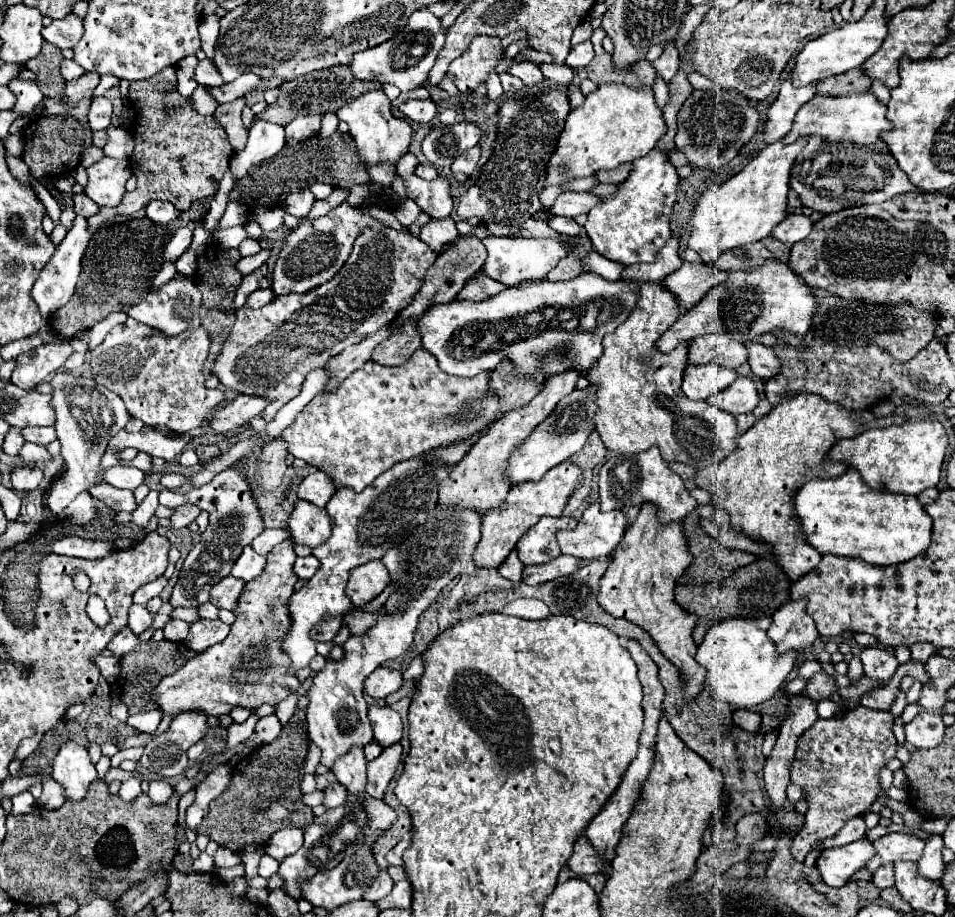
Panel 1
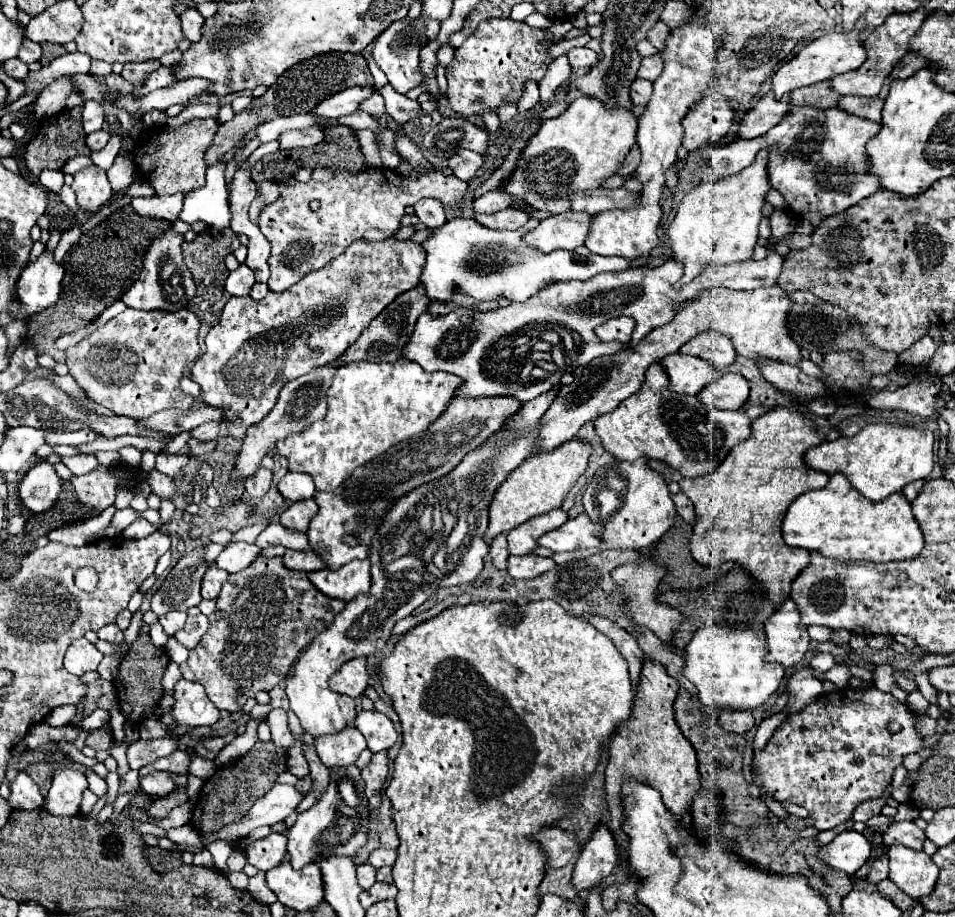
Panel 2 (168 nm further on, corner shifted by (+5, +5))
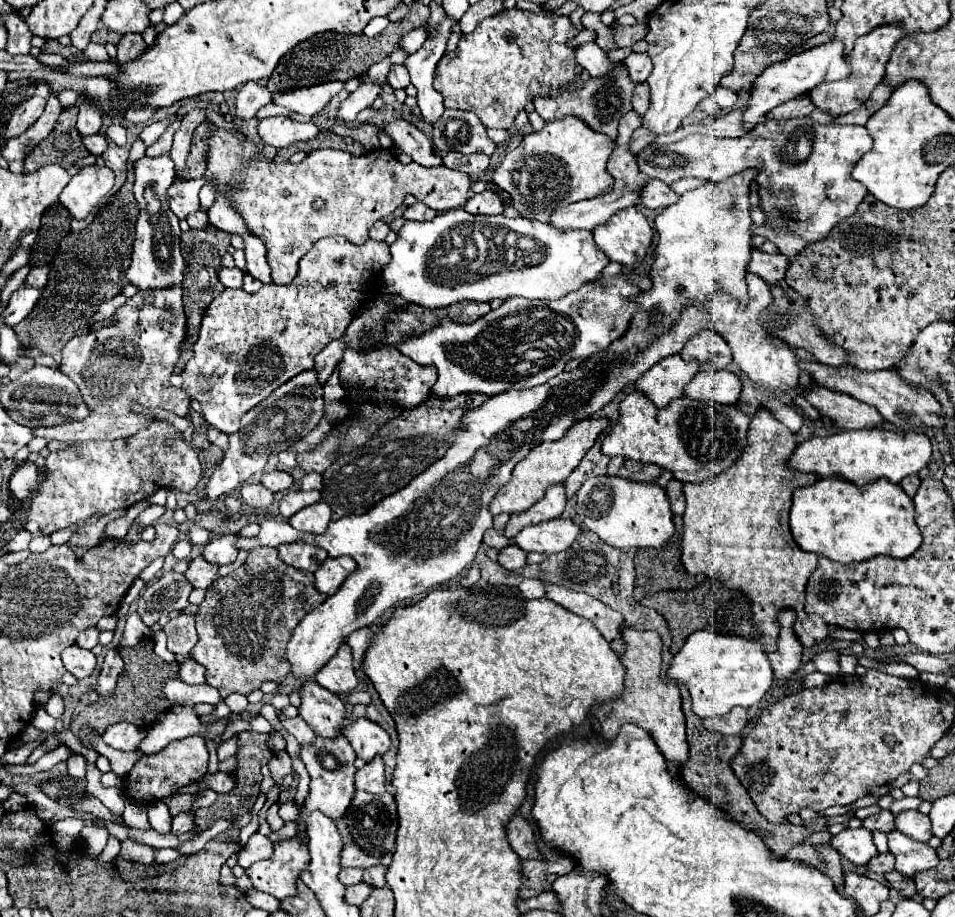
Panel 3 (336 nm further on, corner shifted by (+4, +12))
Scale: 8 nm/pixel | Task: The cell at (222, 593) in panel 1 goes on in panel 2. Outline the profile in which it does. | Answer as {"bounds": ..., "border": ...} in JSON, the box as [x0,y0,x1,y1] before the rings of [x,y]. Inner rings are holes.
{"bounds":[201,566,227,600],"border":[[[211,566],[205,576],[203,576],[203,582],[201,582],[201,596],[205,600],[215,600],[219,596],[219,590],[223,586],[223,582],[227,580],[227,572],[217,568],[217,566]]]}

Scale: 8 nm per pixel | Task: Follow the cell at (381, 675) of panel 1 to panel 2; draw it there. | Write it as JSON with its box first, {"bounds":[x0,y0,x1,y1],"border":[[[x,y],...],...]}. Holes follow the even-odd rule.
{"bounds":[329,658,367,698],"border":[[[353,658],[341,666],[339,674],[333,674],[329,680],[329,688],[337,694],[345,694],[349,698],[361,698],[365,688],[367,688],[367,668],[365,668],[365,658]]]}

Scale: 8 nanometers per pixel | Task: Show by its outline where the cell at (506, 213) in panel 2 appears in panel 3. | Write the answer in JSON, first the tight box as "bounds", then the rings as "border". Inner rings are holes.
{"bounds":[466,189,504,215],"border":[[[486,189],[480,195],[474,195],[468,203],[466,203],[466,211],[476,213],[476,215],[502,215],[504,213],[504,201],[500,199],[498,193]]]}

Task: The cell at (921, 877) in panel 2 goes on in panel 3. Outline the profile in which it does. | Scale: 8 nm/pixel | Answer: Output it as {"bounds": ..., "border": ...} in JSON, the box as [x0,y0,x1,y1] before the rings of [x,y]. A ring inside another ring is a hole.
{"bounds":[888,831,938,877],"border":[[[900,831],[888,833],[888,845],[890,853],[896,857],[896,871],[900,871],[906,877],[914,877],[922,871],[928,871],[938,865],[938,855],[932,847],[926,843],[918,843]]]}

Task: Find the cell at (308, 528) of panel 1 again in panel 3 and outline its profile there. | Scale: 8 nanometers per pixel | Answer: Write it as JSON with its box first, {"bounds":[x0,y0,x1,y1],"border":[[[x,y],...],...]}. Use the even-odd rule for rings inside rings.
{"bounds":[280,491,320,519],"border":[[[290,491],[280,501],[280,513],[290,519],[290,515],[298,513],[300,509],[314,505],[320,501],[320,491]]]}

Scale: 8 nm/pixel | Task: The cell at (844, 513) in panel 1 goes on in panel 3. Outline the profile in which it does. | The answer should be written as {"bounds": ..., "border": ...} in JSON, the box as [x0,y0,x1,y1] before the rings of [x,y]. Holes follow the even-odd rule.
{"bounds":[790,475,922,563],"border":[[[830,475],[818,479],[810,487],[798,487],[792,497],[790,509],[790,531],[800,549],[812,551],[816,555],[824,555],[838,563],[856,563],[866,561],[874,555],[892,555],[892,557],[910,557],[922,543],[920,529],[914,521],[914,501],[902,491],[900,485],[890,483],[888,479],[878,479],[878,483],[870,483],[858,487],[838,475]]]}

